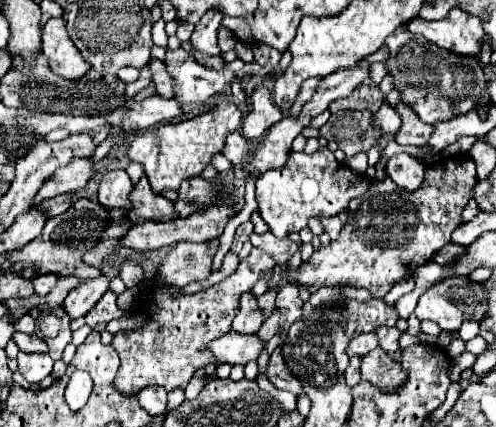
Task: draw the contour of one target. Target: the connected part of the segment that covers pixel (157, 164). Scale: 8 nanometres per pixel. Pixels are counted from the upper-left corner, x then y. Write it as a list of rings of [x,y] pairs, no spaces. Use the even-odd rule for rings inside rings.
[[[224,99],[212,111],[192,117],[188,121],[166,123],[144,133],[138,133],[128,145],[126,155],[132,163],[140,163],[144,167],[144,173],[156,193],[162,193],[162,189],[178,191],[184,179],[198,177],[200,171],[210,163],[212,155],[222,151],[226,135],[230,131],[236,131],[240,127],[240,121],[242,121],[240,109],[230,99]]]

